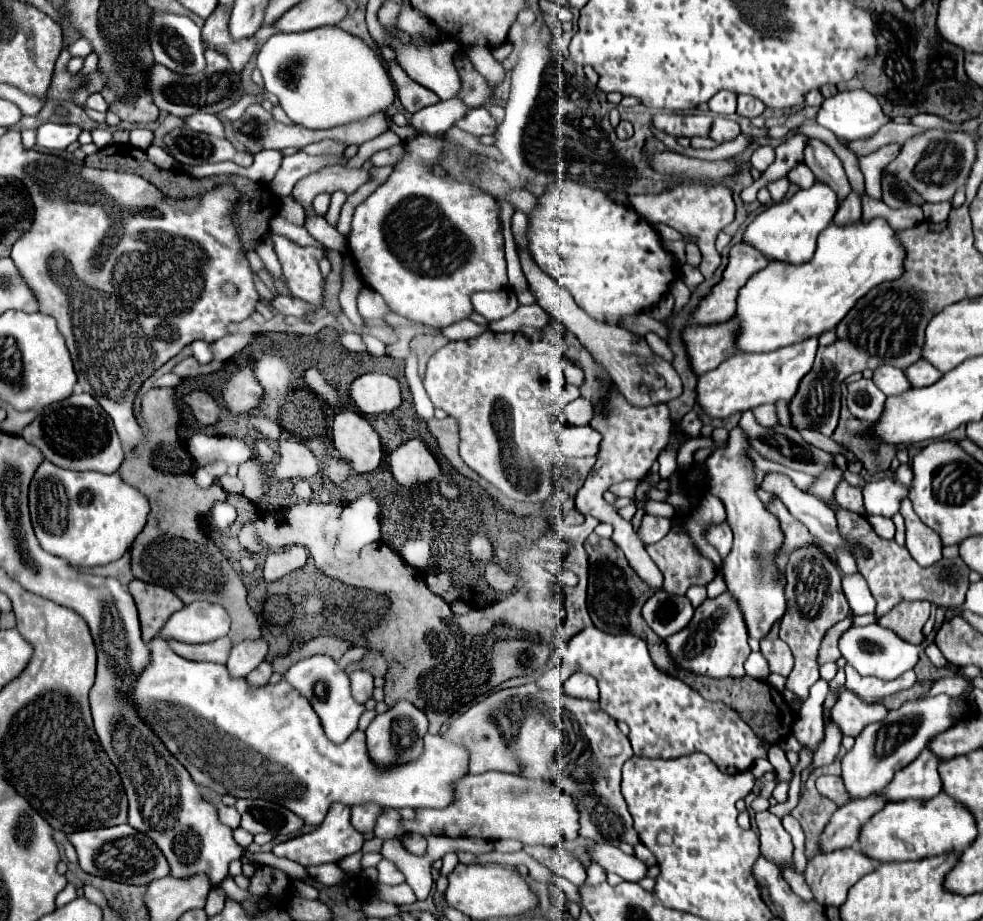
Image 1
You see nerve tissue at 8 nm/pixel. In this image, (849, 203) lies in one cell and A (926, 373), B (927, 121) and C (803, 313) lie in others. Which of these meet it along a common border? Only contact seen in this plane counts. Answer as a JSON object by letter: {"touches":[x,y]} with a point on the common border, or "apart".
{"A":"apart","B":"apart","C":{"touches":[846,222]}}

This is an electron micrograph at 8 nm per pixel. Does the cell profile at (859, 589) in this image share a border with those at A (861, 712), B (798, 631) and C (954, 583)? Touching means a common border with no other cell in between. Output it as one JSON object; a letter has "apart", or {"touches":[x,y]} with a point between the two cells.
{"A":"apart","B":{"touches":[844,593]},"C":{"touches":[869,590]}}

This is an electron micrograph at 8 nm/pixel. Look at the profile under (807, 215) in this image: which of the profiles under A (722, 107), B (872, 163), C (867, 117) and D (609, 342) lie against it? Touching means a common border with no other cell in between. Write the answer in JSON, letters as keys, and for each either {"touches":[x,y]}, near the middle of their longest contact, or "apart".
{"A":"apart","B":"apart","C":"apart","D":"apart"}

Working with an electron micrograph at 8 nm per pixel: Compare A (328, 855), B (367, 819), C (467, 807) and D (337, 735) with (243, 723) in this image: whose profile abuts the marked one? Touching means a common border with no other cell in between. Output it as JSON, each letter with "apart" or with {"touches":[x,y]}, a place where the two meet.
{"A":{"touches":[330,806]},"B":{"touches":[369,801]},"C":{"touches":[452,800]},"D":{"touches":[318,715]}}

